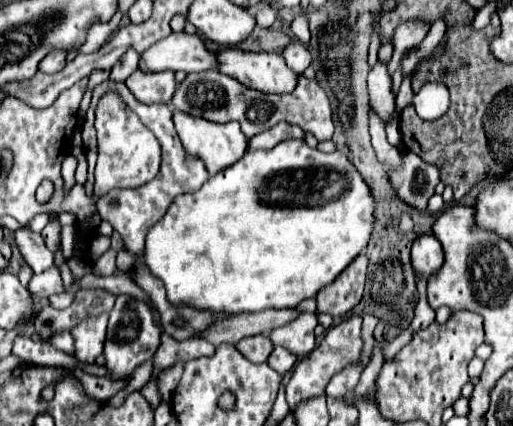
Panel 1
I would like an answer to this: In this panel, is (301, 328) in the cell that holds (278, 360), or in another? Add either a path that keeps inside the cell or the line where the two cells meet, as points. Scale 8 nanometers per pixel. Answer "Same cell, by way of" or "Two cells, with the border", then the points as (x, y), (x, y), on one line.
Two cells, with the border (274, 345), (283, 346), (283, 348), (287, 348), (289, 352), (296, 354), (298, 357)

